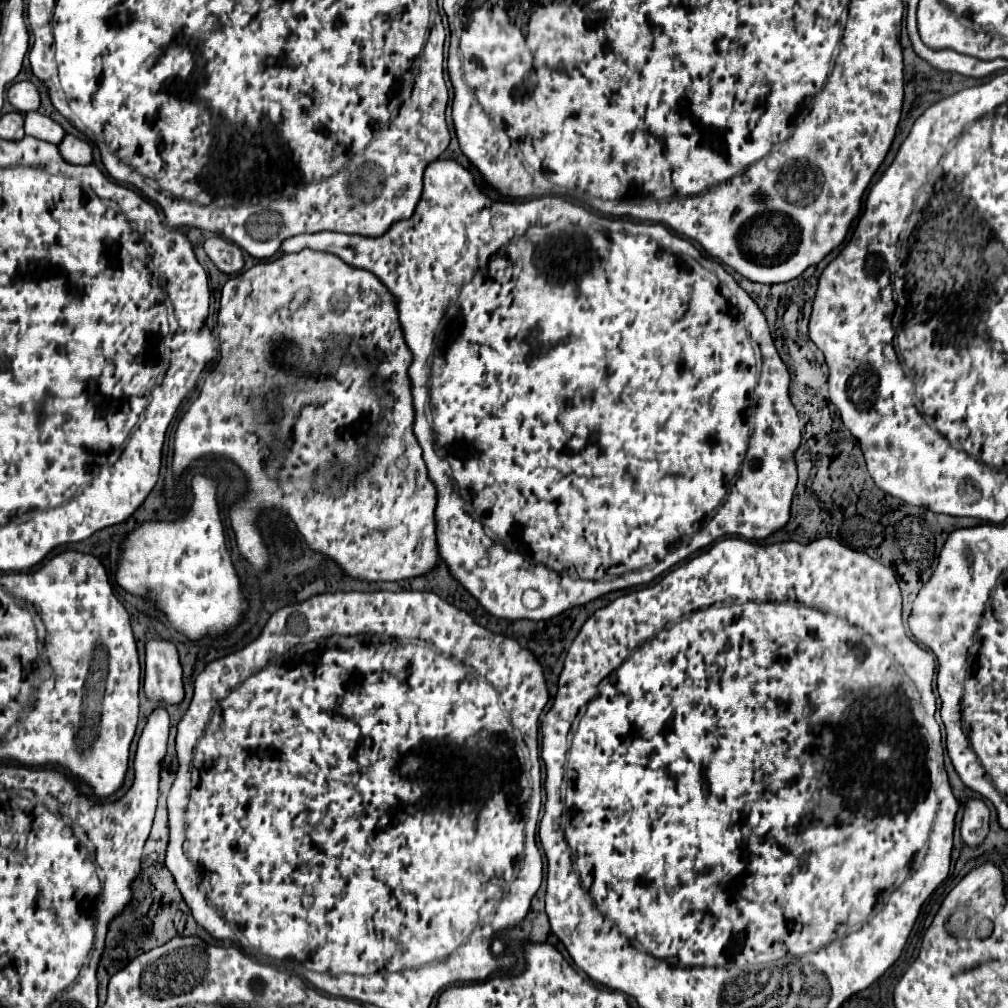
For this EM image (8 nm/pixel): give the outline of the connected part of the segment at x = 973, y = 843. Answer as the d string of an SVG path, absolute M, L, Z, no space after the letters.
M970 799L966 803L966 811L964 811L964 819L962 819L962 841L968 847L980 847L986 837L988 837L988 807L980 801L980 799Z

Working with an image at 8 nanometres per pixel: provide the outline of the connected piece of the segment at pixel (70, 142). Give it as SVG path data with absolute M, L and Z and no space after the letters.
M64 135L64 141L58 145L60 155L72 165L88 165L92 163L92 147L88 141L82 141L74 135Z

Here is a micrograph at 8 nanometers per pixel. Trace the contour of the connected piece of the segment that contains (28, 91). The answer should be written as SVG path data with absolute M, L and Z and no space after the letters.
M20 81L14 83L8 89L8 101L14 105L14 109L18 109L20 113L28 113L28 111L36 111L40 107L40 95L34 83L30 81Z

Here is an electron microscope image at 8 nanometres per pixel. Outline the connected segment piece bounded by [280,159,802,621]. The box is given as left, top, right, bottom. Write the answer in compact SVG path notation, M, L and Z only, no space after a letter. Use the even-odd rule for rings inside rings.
M438 159L424 171L424 193L414 215L410 219L396 221L384 235L352 237L346 233L320 231L314 235L290 237L280 245L282 253L296 253L302 249L334 253L352 267L372 271L398 299L404 337L414 353L414 361L408 369L416 409L414 433L416 437L422 437L418 443L424 449L424 463L428 467L428 475L438 487L436 533L440 557L450 567L452 575L482 603L484 609L488 609L488 613L512 621L550 619L610 591L646 585L660 573L668 571L668 567L708 547L722 535L764 539L788 523L790 503L796 489L794 451L800 445L802 425L788 395L790 373L774 347L767 320L758 305L718 261L700 263L686 255L686 249L696 247L666 231L664 225L644 225L602 217L562 199L565 198L549 195L524 201L494 201L484 193L468 169L452 159ZM534 225L540 225L540 229L528 231ZM601 227L604 229L604 245L596 249L596 245L592 245L592 237L584 232ZM567 230L568 237L552 237L552 232ZM452 301L460 303L464 331L456 335L444 353L434 353L432 359L434 331ZM428 403L432 407L434 429L426 417ZM472 511L476 517L470 515ZM484 525L494 531L496 539L486 535ZM526 589L536 589L542 595L542 605L536 611L528 611L522 605L522 593Z

